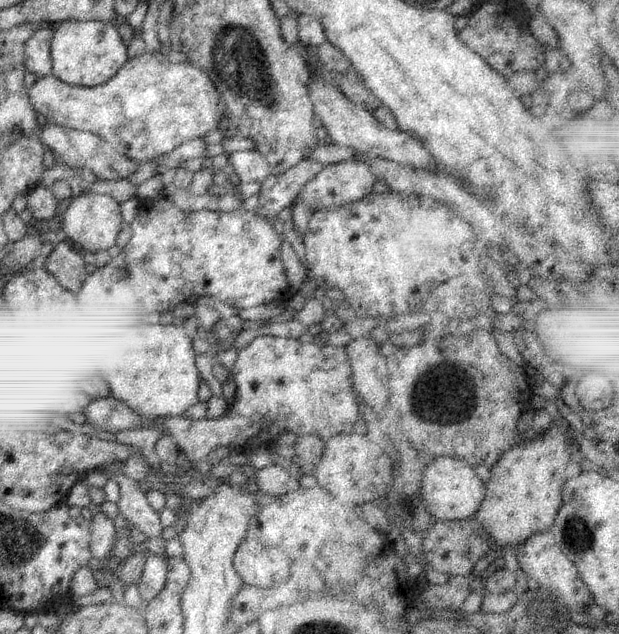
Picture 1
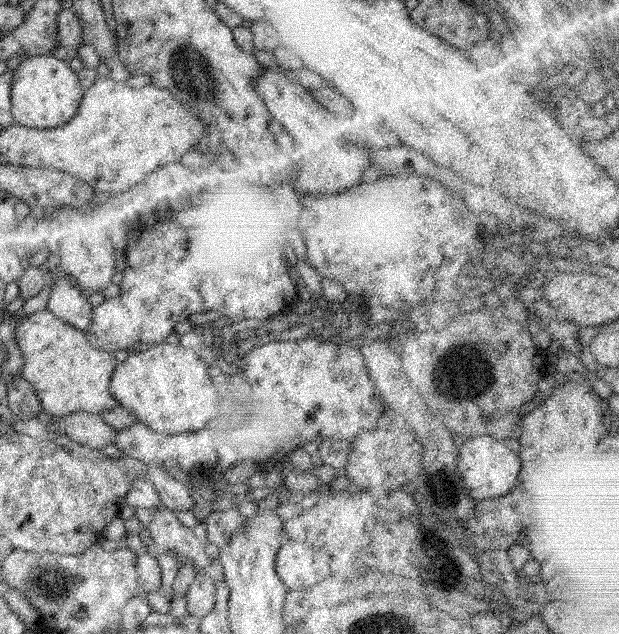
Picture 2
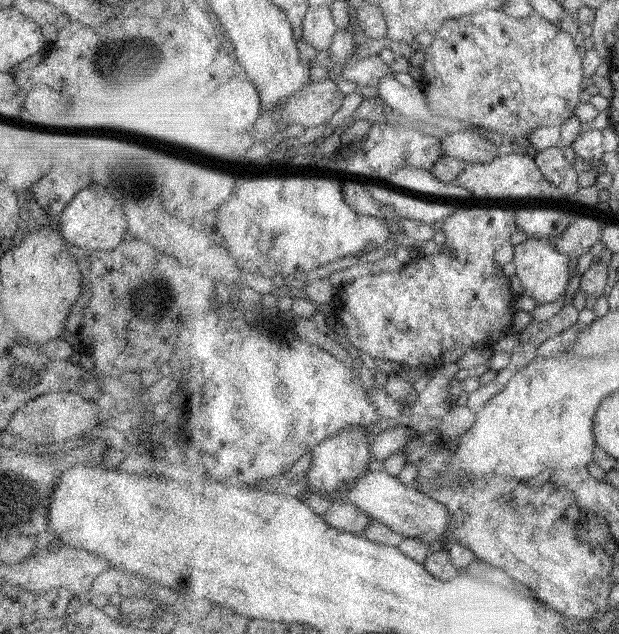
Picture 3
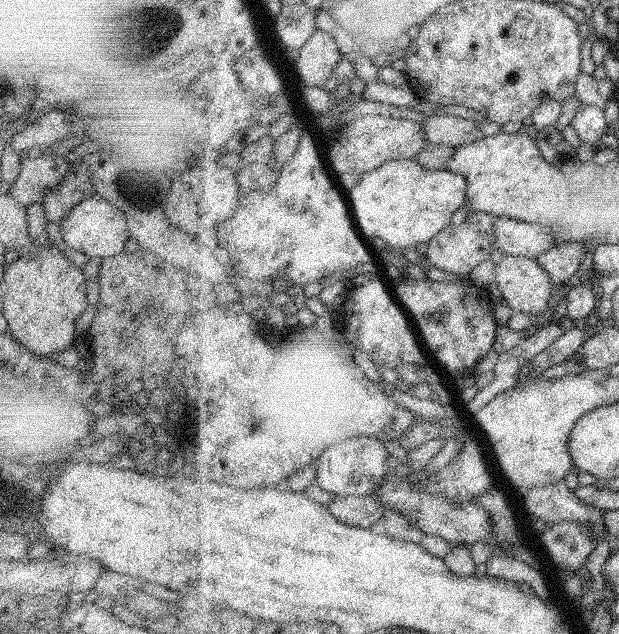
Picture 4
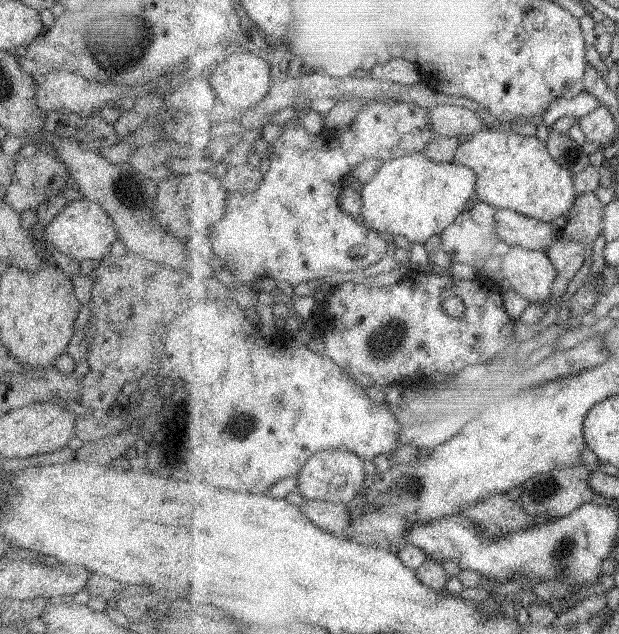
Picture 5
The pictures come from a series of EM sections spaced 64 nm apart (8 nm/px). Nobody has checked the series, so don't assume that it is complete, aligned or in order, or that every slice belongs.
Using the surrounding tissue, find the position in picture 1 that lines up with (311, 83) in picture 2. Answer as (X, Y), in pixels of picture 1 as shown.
(352, 84)

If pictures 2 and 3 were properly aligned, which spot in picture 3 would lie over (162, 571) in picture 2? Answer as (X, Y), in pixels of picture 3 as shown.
(363, 33)

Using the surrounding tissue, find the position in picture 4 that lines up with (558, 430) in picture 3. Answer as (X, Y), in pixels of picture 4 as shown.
(535, 451)

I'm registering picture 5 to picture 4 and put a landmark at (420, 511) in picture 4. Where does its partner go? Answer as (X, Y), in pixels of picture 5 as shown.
(397, 522)

